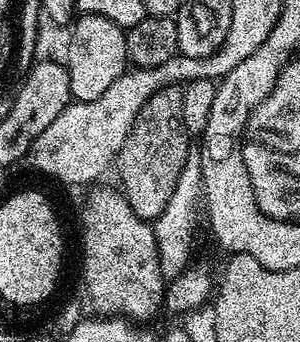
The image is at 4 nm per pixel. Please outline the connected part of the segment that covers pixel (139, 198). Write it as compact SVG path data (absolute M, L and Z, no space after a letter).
M167 84L155 91L149 102L141 106L129 130L129 138L125 138L125 146L121 146L119 151L117 169L121 191L132 210L148 222L158 220L169 204L169 198L173 198L177 178L181 178L181 170L189 159L189 137L181 106L182 97L183 89L178 84Z

